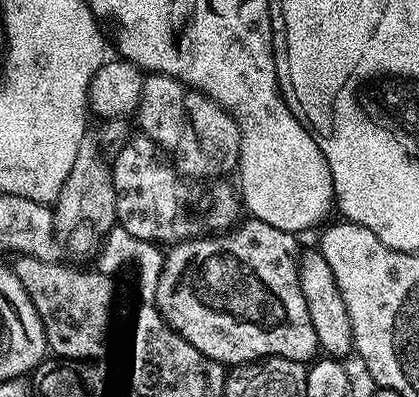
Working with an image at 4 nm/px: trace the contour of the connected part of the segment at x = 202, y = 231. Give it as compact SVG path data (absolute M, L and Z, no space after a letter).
M143 134L133 135L118 149L120 153L112 167L119 227L157 246L180 244L183 240L196 242L237 227L236 219L240 216L240 210L242 212L242 197L233 185L231 188L227 184L227 179L216 178L205 182L203 179L181 176L160 145Z

